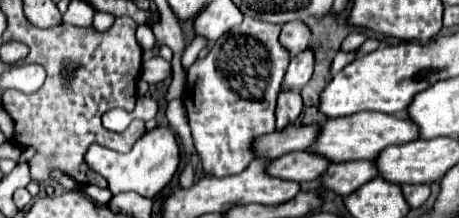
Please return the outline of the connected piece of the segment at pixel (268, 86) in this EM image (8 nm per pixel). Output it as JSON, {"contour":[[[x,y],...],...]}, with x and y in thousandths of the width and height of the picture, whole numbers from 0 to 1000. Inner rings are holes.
{"contour":[[[534,83],[529,110],[464,193],[455,248],[407,321],[399,477],[442,780],[460,807],[529,789],[556,725],[547,651],[599,606],[603,431],[630,294],[630,248],[603,183],[608,138],[612,119]]]}

